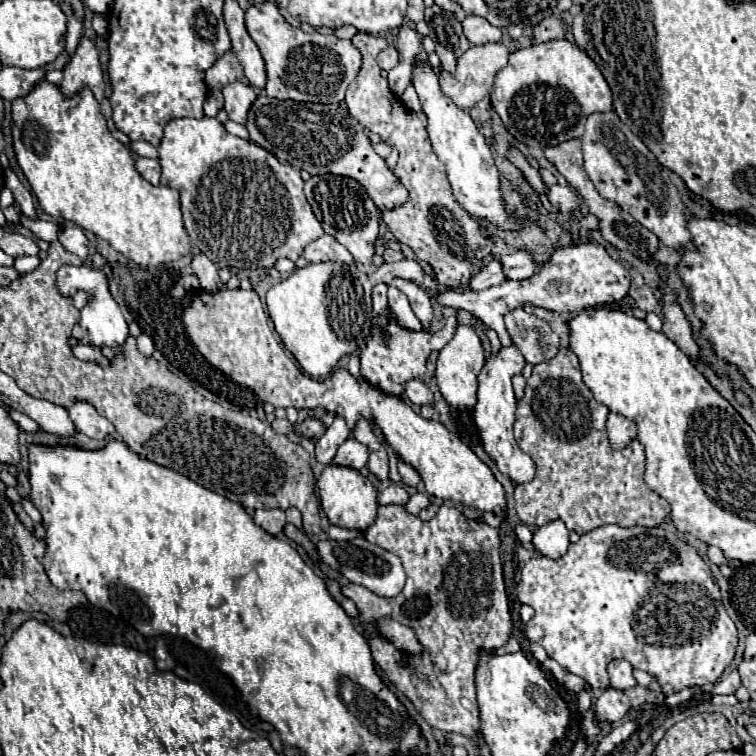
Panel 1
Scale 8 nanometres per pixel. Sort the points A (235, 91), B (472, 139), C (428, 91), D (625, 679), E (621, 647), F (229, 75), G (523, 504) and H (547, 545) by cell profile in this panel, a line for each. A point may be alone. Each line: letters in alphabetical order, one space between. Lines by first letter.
A
B C
D
E
F
G
H

